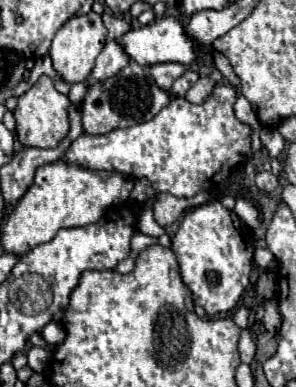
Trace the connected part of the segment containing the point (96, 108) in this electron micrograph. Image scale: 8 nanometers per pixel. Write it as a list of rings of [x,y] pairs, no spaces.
[[[130,61],[118,75],[88,87],[88,93],[82,101],[82,127],[86,133],[92,133],[92,135],[108,133],[112,129],[132,127],[136,123],[150,121],[168,103],[170,103],[168,91],[160,89],[154,83],[154,79],[150,77],[146,67],[138,65],[136,61]]]

